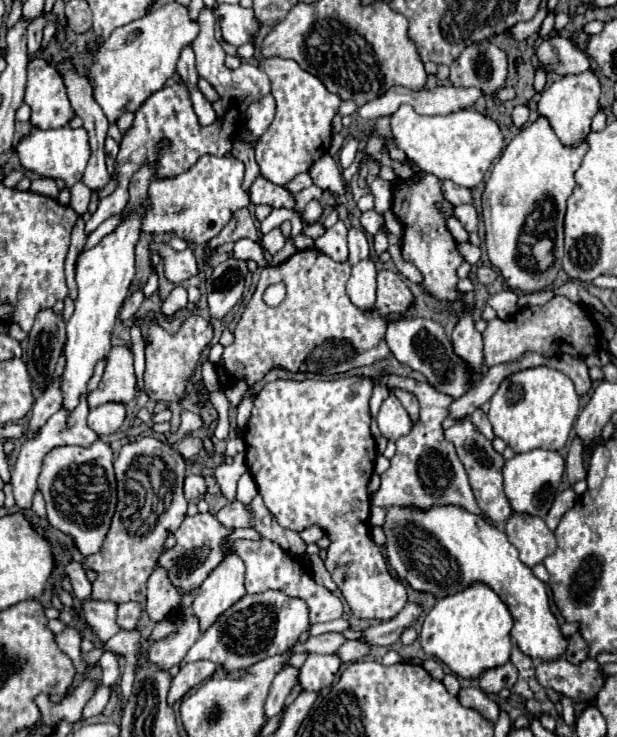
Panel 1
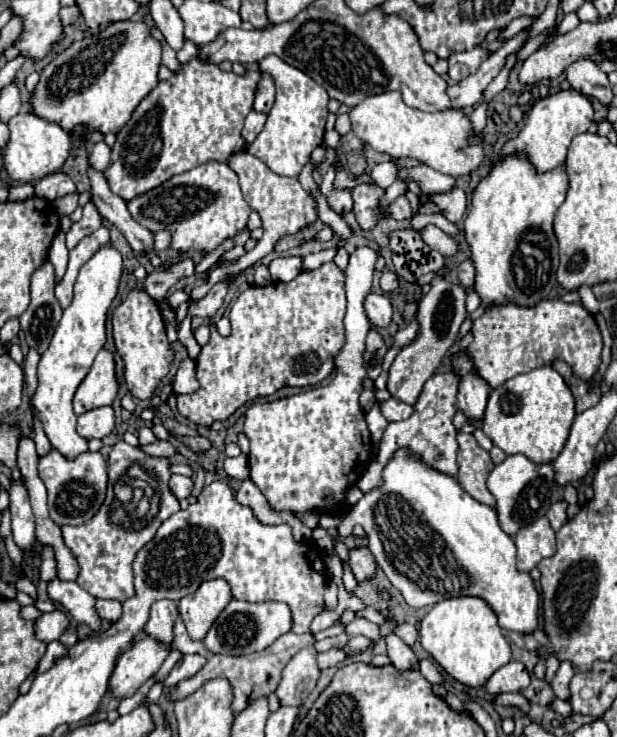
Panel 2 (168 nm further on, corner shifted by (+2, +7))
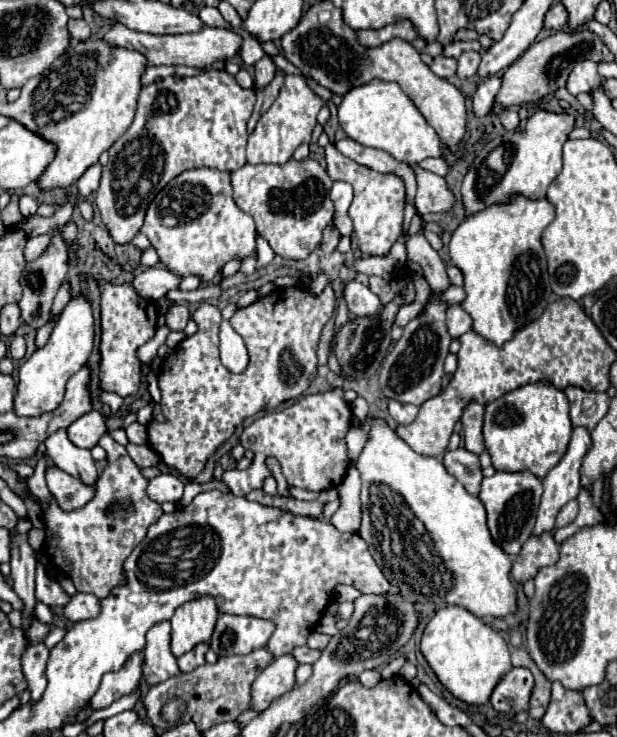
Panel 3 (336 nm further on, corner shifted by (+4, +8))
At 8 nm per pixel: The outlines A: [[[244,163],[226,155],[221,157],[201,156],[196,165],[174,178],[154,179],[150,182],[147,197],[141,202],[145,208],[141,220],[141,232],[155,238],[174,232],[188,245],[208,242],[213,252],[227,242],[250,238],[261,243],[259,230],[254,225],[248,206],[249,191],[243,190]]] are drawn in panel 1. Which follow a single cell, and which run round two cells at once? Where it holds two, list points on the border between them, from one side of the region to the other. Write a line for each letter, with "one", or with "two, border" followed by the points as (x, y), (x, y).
A: two, border (247, 208), (239, 209), (226, 225), (207, 241)

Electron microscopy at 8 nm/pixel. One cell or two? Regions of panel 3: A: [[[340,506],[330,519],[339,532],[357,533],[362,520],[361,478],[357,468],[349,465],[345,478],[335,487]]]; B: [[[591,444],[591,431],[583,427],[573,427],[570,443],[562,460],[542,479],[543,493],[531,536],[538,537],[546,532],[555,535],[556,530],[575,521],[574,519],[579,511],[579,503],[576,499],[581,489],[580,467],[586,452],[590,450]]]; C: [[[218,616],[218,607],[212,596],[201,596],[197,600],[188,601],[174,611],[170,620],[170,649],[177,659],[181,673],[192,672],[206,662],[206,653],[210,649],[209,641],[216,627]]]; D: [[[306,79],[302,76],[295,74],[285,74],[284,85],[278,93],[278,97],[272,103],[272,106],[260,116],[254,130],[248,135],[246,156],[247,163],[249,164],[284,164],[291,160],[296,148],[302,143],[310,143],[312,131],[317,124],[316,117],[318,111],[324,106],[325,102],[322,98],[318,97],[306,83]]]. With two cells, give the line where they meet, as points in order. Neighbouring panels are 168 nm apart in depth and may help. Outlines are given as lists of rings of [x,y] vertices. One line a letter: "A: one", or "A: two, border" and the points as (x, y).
A: one
B: two, border (575, 499), (570, 499), (559, 510), (551, 531)
C: two, border (208, 642), (202, 641), (176, 658)
D: one

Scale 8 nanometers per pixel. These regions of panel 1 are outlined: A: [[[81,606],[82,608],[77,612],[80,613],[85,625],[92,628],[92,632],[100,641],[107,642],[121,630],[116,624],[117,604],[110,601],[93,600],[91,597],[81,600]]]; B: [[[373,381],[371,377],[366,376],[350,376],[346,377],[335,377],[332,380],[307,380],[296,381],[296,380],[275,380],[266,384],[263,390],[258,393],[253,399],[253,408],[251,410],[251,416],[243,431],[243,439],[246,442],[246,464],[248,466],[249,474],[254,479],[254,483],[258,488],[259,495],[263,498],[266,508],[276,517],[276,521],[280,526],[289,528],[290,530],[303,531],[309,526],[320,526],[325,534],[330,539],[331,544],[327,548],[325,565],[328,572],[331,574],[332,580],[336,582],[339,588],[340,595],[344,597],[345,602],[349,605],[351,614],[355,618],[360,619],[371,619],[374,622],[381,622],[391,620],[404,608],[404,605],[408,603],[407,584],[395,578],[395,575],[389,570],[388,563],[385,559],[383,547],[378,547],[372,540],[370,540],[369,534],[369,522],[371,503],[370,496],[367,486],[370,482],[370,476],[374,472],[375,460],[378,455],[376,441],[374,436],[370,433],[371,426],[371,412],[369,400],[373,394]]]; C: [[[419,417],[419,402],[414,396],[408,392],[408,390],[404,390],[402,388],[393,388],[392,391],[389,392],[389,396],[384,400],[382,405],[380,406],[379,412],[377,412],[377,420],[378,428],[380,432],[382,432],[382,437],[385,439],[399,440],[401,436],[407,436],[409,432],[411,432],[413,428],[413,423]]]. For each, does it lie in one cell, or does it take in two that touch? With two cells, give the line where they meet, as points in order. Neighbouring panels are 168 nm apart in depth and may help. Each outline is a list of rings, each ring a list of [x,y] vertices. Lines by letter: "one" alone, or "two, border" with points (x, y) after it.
A: one
B: one
C: two, border (392, 390), (409, 417), (414, 421)

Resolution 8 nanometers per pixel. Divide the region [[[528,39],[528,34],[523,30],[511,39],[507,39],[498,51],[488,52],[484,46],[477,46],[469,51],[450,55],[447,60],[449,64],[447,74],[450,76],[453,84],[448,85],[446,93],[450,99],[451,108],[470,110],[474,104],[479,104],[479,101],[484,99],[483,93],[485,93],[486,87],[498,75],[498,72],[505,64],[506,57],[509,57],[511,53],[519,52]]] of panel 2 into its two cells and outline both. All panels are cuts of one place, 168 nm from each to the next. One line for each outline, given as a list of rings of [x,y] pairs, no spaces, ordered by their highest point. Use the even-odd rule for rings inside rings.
[[[525,30],[520,31],[511,39],[507,39],[498,51],[489,52],[489,57],[481,63],[476,73],[466,76],[460,82],[448,85],[446,93],[450,99],[451,108],[470,110],[474,104],[479,104],[479,101],[484,99],[483,93],[486,87],[505,64],[506,57],[511,53],[519,52],[528,39],[529,36]]]
[[[477,46],[469,51],[453,53],[447,60],[449,64],[447,74],[452,82],[460,82],[466,76],[476,73],[487,57],[489,57],[489,52],[484,46]]]

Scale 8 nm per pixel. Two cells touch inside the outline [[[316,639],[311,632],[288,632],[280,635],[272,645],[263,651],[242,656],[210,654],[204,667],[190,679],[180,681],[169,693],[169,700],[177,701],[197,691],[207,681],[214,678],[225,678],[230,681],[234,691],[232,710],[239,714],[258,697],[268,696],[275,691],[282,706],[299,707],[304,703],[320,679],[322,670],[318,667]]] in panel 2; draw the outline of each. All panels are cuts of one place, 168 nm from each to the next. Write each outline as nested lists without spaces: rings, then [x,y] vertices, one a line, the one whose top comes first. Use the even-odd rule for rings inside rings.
[[[288,632],[285,635],[280,635],[272,645],[266,647],[263,651],[257,651],[250,653],[249,655],[242,656],[229,656],[221,654],[210,654],[207,658],[207,662],[204,667],[190,679],[184,679],[180,681],[176,687],[169,693],[169,700],[172,702],[177,701],[191,695],[194,691],[197,691],[207,681],[214,678],[225,678],[230,681],[234,691],[234,702],[232,702],[232,710],[235,714],[239,714],[246,709],[248,705],[253,704],[254,700],[258,697],[268,696],[273,693],[282,680],[282,671],[286,667],[290,658],[294,657],[298,650],[307,647],[315,646],[316,639],[311,632],[306,633],[294,633]]]
[[[307,646],[298,650],[298,653],[287,662],[282,671],[282,680],[275,690],[282,706],[299,707],[313,692],[312,690],[315,689],[316,682],[320,679],[322,673],[317,663],[318,655],[315,646]]]

